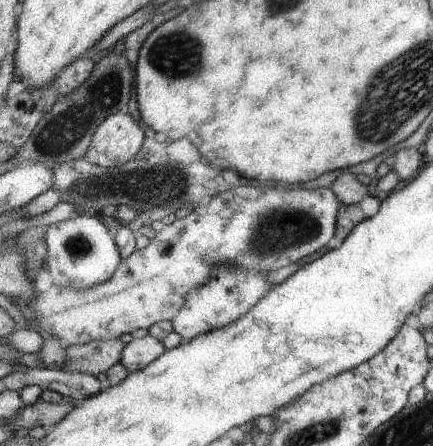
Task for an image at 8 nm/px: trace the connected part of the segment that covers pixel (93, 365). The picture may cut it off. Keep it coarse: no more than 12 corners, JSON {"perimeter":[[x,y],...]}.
{"perimeter":[[119,339],[68,345],[63,368],[94,375],[122,363]]}

